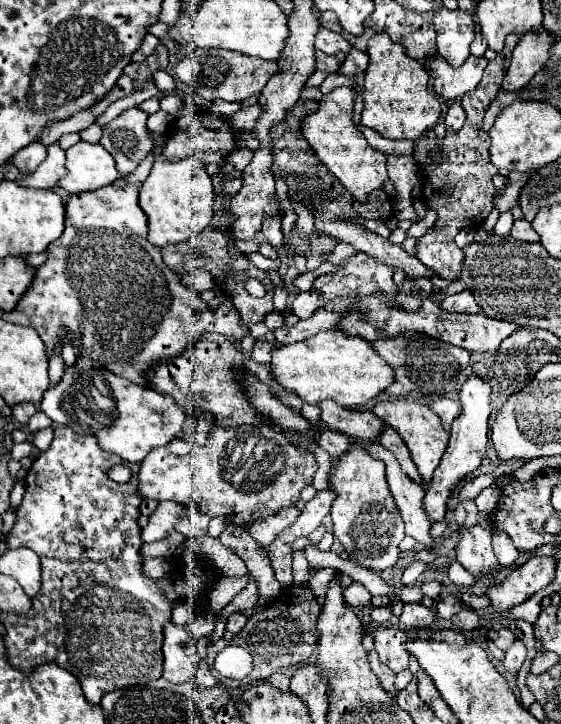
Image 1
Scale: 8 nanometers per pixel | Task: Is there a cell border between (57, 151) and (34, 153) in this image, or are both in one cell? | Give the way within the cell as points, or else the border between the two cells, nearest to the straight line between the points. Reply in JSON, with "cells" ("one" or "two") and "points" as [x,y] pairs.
{"cells":"two","points":[[25,175],[31,175],[35,170],[37,170],[39,164],[41,164],[41,162],[45,160],[45,158],[47,157],[47,147]]}

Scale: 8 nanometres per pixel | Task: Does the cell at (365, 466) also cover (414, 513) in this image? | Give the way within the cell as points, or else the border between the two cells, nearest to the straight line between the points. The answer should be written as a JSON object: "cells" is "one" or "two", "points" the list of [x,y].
{"cells":"two","points":[[361,442],[373,458],[382,460],[386,466],[387,482],[389,483],[389,488],[398,511],[404,520],[406,535]]}

